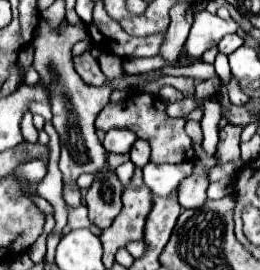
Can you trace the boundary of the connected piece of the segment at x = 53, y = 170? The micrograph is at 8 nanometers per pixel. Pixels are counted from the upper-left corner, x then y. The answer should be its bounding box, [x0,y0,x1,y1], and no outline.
[37,122,67,234]

